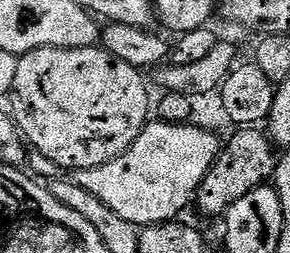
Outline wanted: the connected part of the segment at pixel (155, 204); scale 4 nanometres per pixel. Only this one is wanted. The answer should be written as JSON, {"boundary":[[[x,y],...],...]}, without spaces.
{"boundary":[[[150,121],[115,160],[72,171],[69,179],[139,228],[172,221],[178,217],[177,212],[194,201],[199,184],[223,145],[220,137],[217,139],[211,131],[193,125]]]}

